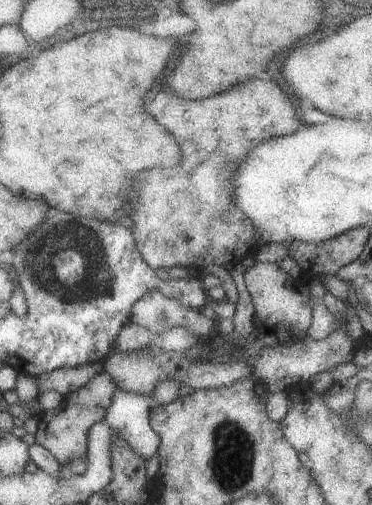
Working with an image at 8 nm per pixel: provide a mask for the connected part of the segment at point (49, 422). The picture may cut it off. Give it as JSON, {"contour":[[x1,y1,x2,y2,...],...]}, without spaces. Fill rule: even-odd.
{"contour":[[81,405,66,406,65,409,45,410,37,415,38,426,34,434,35,444,46,449,62,466,69,459,86,456,87,431,94,423,99,423,105,417,105,408,81,407]]}

